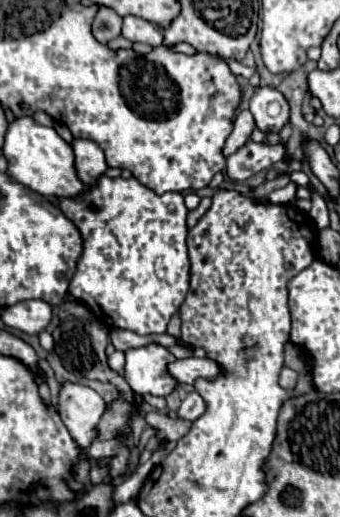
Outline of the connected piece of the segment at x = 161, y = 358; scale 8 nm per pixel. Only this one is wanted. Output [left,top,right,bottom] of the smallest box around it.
[124,343,178,397]

